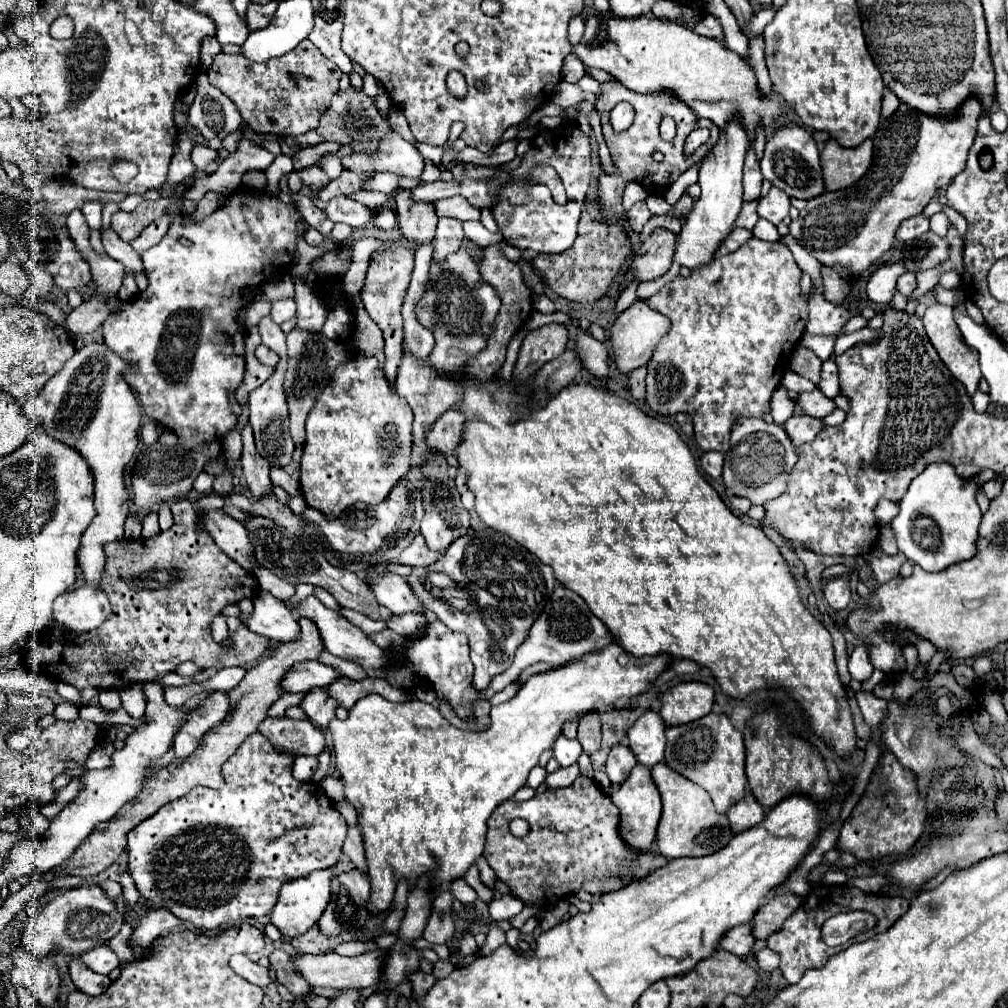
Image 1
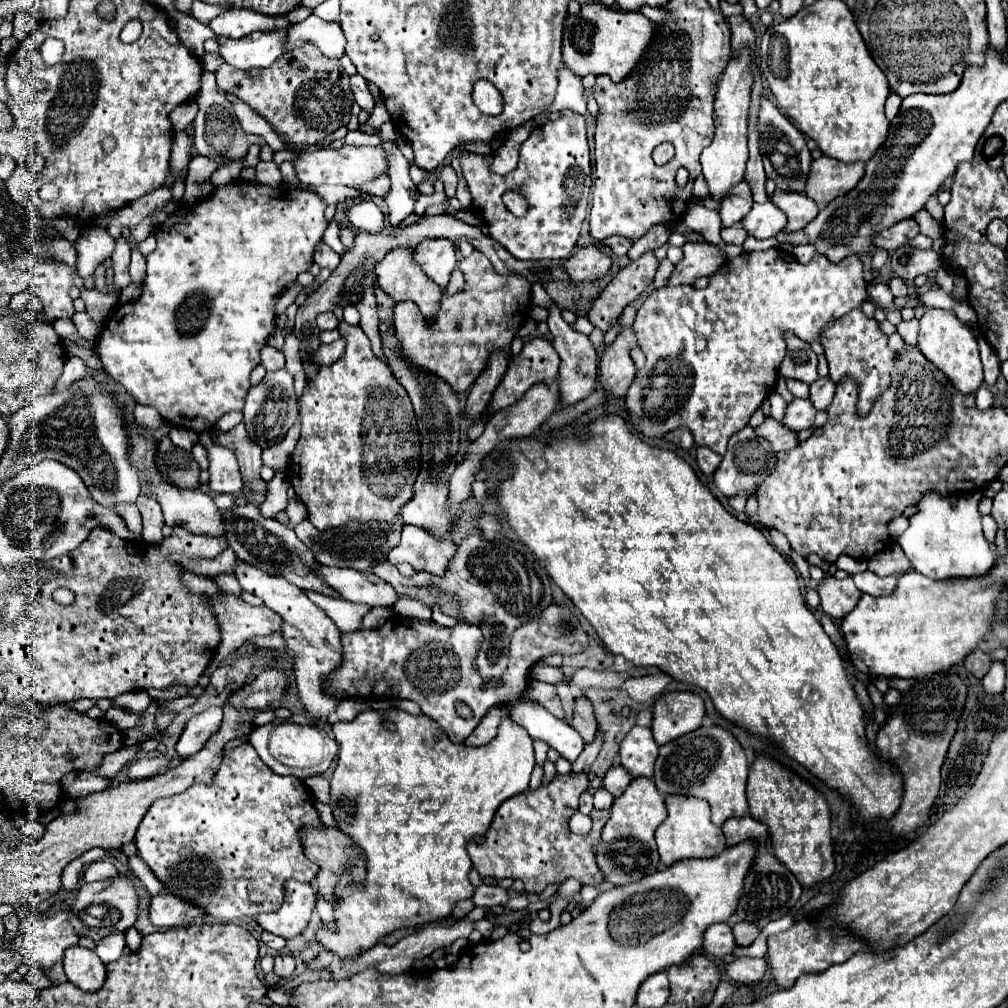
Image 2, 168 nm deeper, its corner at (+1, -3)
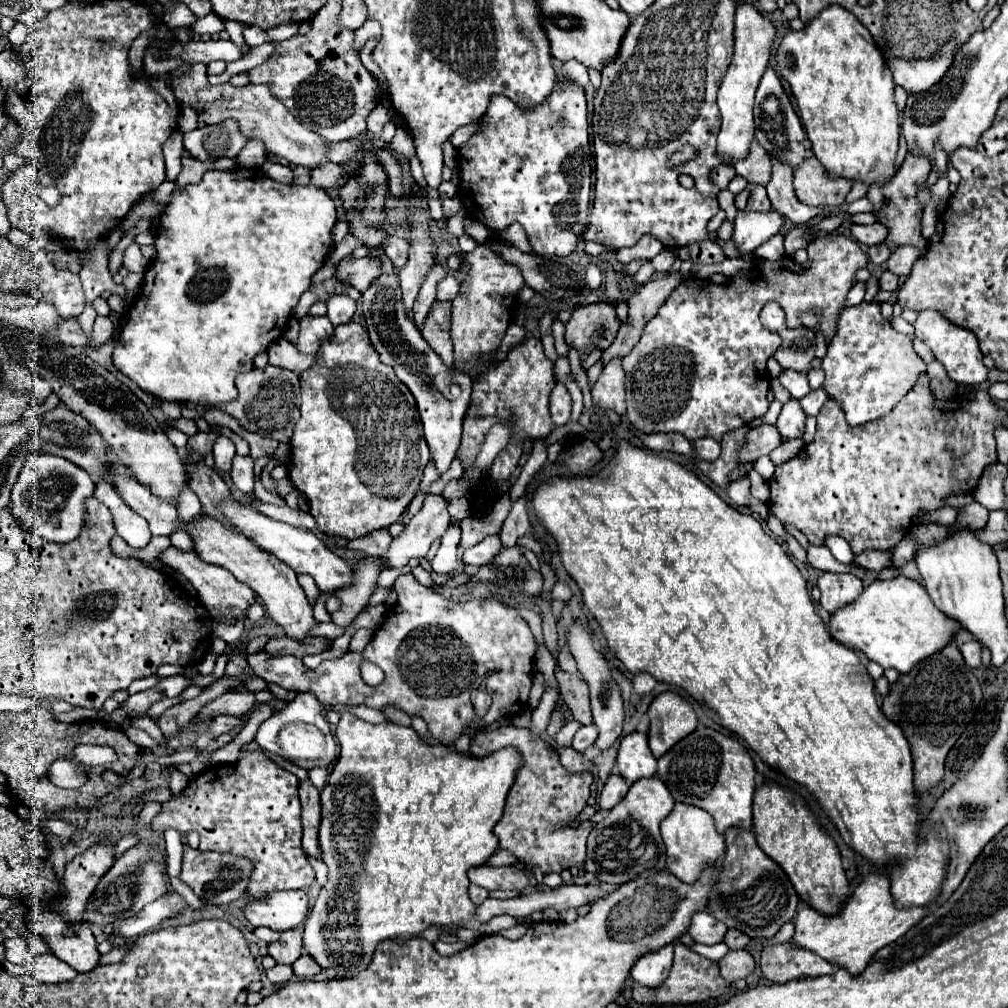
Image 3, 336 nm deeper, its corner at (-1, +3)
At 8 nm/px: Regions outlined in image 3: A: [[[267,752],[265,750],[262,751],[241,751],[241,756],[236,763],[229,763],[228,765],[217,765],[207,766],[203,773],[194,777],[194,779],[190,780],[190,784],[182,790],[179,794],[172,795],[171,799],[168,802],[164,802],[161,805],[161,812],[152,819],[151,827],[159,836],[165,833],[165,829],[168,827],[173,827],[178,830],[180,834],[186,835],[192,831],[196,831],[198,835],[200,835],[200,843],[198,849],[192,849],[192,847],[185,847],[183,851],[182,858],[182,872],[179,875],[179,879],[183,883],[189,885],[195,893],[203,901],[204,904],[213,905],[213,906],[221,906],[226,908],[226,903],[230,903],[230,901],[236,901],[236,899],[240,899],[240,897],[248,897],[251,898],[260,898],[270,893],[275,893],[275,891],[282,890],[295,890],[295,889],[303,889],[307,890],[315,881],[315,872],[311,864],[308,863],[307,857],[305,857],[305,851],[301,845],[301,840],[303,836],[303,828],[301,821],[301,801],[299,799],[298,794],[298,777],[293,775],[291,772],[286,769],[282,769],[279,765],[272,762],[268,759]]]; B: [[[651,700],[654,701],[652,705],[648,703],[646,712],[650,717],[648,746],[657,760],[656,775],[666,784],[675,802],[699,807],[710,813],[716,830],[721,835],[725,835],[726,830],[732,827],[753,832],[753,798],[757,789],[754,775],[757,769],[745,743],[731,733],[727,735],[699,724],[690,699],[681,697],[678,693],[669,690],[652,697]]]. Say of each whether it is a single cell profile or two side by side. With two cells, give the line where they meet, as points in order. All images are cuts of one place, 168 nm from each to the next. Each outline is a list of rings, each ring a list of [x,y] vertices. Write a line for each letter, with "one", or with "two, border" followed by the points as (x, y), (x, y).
A: two, border (198, 849), (246, 856), (253, 864), (245, 891), (246, 896)
B: two, border (699, 724), (678, 742), (657, 760)

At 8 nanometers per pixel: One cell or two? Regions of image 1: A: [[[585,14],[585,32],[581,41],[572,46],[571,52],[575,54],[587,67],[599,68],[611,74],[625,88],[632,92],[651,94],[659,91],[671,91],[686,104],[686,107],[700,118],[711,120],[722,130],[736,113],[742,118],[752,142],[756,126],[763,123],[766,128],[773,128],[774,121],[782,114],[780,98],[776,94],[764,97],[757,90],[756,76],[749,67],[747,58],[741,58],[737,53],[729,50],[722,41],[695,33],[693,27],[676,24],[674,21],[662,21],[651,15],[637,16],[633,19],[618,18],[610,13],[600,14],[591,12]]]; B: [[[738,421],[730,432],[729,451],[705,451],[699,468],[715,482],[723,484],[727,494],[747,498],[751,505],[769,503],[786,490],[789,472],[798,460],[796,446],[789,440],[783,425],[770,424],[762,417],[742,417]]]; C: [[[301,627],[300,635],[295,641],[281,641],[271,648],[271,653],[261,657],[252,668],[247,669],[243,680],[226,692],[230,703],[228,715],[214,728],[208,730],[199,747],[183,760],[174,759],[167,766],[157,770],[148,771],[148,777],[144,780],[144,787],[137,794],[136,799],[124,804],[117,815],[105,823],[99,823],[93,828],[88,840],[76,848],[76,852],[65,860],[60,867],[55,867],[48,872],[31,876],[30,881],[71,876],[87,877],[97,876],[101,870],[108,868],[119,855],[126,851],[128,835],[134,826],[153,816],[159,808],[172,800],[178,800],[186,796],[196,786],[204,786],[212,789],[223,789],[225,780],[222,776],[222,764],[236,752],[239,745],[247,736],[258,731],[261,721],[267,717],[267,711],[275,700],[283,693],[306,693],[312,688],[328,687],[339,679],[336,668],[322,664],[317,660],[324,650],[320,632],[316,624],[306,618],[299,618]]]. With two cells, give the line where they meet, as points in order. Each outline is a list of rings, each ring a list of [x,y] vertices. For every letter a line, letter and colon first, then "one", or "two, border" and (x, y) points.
A: one
B: two, border (724, 453), (721, 468), (721, 482)
C: two, border (316, 659), (305, 659), (301, 662), (296, 662), (279, 682), (280, 689), (283, 692)

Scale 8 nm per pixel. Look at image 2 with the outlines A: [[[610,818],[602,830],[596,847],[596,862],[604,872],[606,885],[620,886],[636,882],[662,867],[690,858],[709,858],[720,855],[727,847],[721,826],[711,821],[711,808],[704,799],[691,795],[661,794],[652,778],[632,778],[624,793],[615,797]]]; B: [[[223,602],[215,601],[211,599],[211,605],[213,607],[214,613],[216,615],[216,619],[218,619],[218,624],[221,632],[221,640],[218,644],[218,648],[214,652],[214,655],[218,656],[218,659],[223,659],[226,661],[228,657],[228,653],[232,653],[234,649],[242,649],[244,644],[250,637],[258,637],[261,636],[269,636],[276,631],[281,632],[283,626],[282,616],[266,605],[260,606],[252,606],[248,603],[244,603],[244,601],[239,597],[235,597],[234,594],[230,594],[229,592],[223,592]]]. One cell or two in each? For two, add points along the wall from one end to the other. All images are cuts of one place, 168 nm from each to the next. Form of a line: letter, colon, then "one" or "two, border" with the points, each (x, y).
A: two, border (663, 794), (666, 816), (657, 825), (654, 832), (654, 841), (661, 864)
B: one

